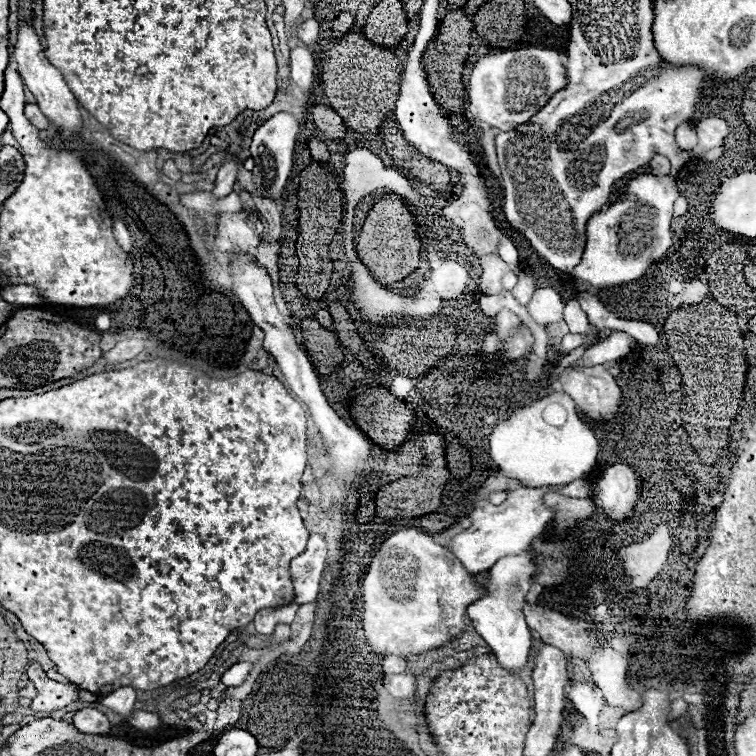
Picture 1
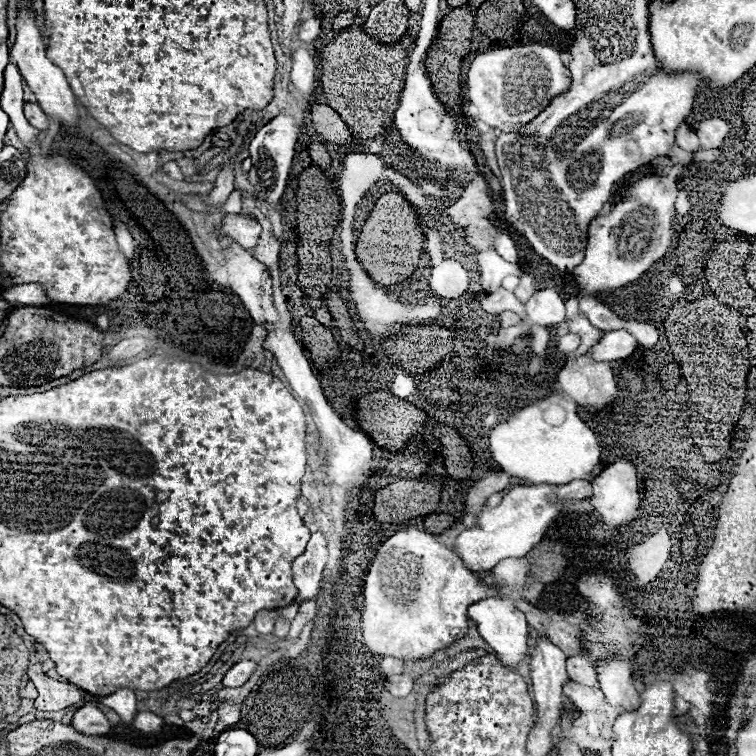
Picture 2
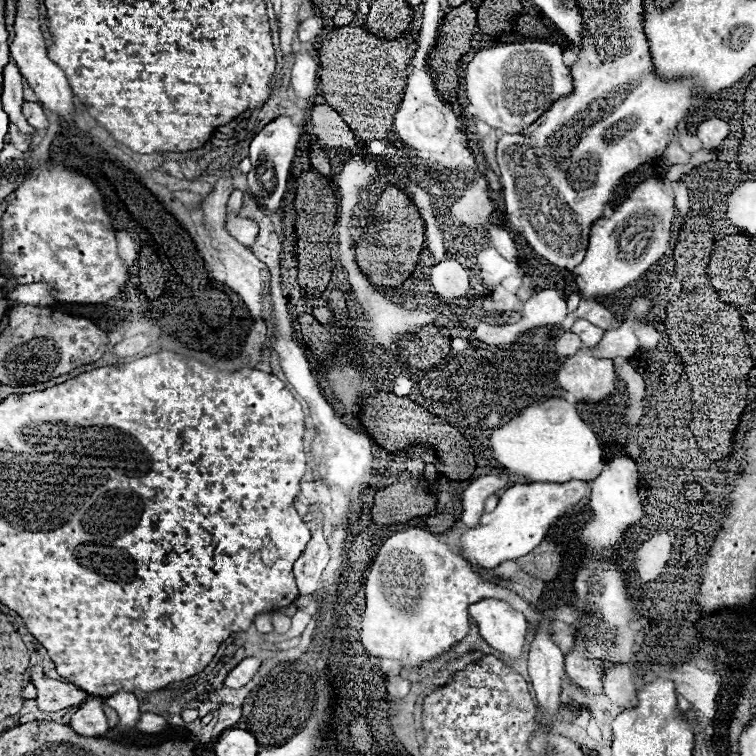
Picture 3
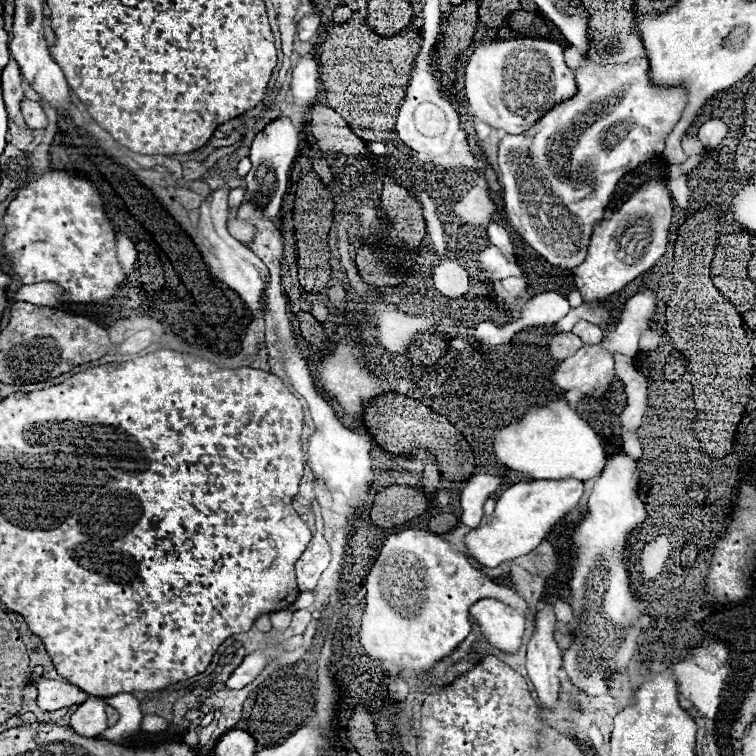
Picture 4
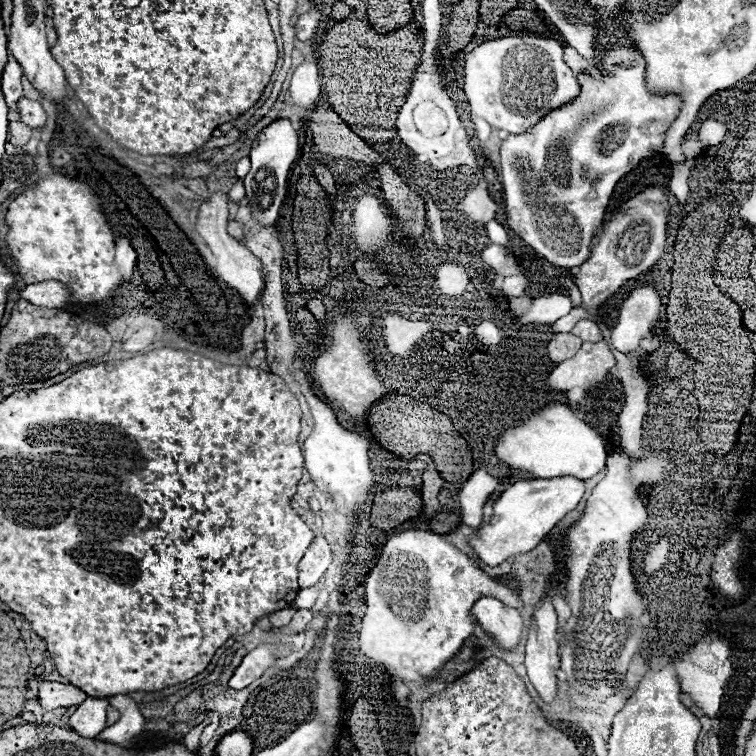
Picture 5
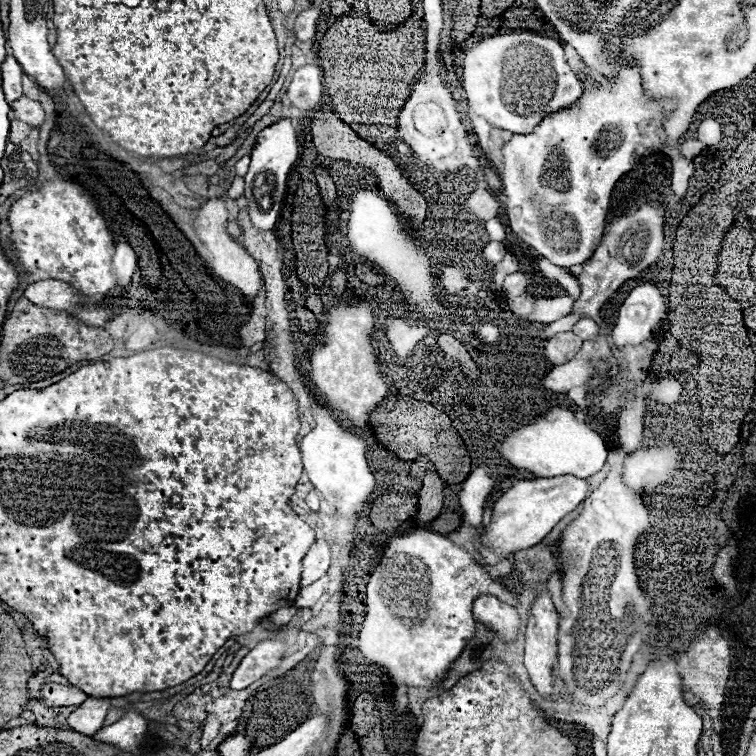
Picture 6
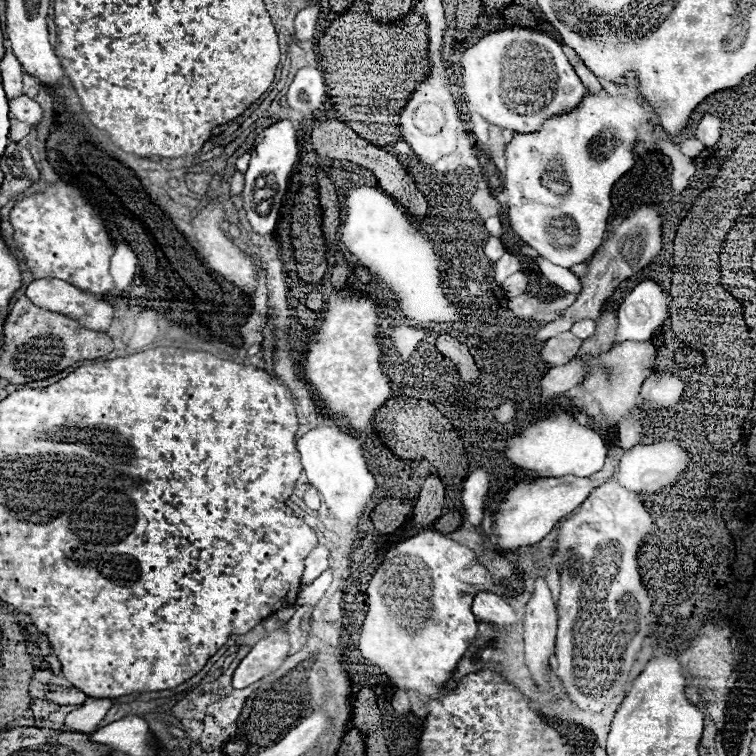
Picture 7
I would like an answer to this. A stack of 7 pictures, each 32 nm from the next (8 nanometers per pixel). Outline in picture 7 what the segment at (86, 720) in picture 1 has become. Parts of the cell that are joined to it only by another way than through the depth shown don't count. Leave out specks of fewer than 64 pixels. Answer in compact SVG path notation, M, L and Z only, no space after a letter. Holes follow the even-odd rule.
M88 698L82 704L82 710L74 710L66 716L64 724L70 730L78 730L78 732L94 732L96 726L100 724L100 720L104 718L104 714L110 710L112 700L100 700L100 698Z

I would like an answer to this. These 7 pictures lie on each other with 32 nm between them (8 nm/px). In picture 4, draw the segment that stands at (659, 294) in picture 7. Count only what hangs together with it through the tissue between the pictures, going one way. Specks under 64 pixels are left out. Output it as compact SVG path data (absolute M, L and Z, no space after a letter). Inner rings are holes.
M644 288L636 292L624 306L620 322L610 334L602 340L610 354L624 354L634 356L638 352L638 340L644 330L650 328L650 322L656 316L656 296L652 290Z

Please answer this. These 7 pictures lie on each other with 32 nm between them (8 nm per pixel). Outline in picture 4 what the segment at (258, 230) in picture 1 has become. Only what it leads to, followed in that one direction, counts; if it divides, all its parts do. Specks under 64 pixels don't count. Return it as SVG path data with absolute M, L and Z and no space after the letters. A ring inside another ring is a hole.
M230 218L230 220L228 220L228 232L230 232L234 238L238 238L240 242L248 244L248 242L252 240L252 236L254 236L254 226L248 224L248 222Z

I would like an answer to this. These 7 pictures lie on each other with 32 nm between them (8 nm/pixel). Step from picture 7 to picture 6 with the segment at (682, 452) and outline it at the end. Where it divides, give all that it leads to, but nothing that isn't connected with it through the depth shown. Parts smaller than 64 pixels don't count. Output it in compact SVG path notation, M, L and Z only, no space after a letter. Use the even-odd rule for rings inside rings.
M674 446L638 448L626 454L622 470L626 485L634 484L635 491L652 494L664 486L664 482L670 482L670 474L678 470L678 450L674 450Z

